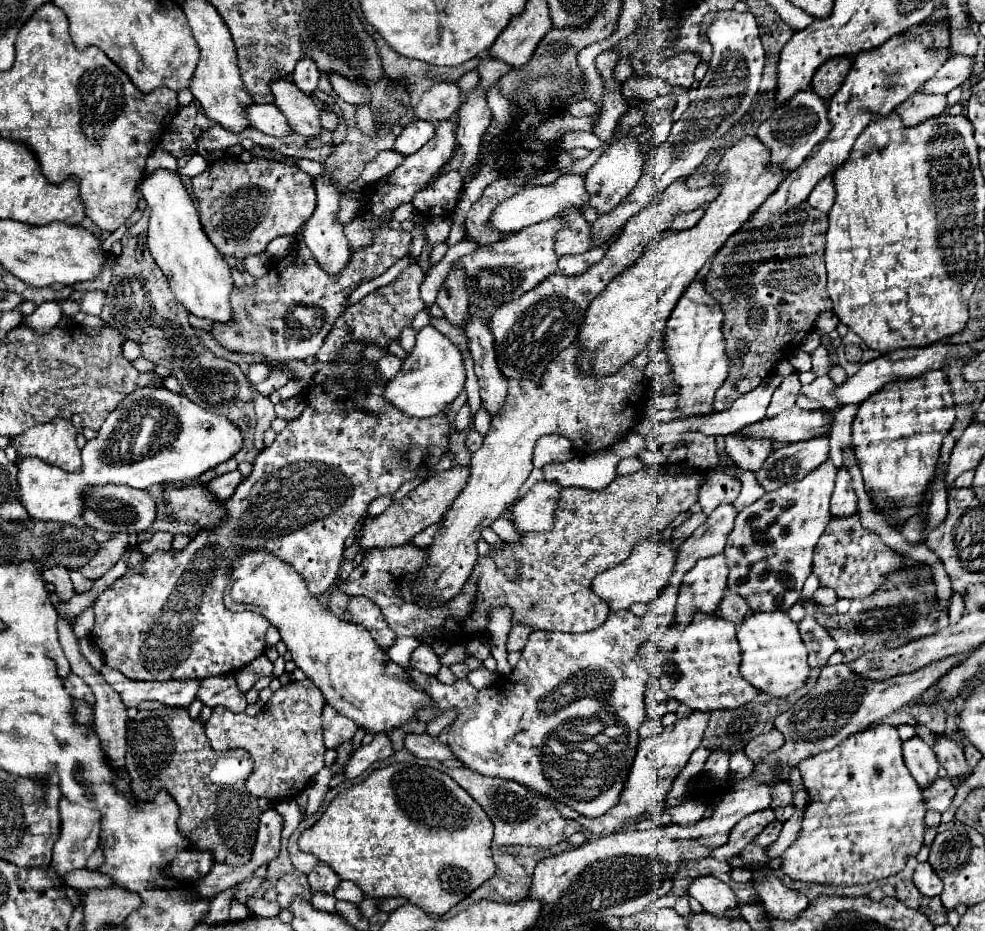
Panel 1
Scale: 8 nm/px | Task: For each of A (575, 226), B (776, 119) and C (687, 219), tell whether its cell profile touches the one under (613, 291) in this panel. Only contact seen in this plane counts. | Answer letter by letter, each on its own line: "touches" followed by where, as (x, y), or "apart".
A: apart
B: touches (769, 155)
C: touches (686, 228)

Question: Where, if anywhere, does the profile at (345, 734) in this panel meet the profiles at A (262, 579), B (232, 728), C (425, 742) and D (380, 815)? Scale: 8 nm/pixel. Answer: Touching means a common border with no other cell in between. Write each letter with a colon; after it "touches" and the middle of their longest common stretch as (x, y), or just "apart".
A: touches (342, 714)
B: touches (322, 726)
C: apart
D: apart

